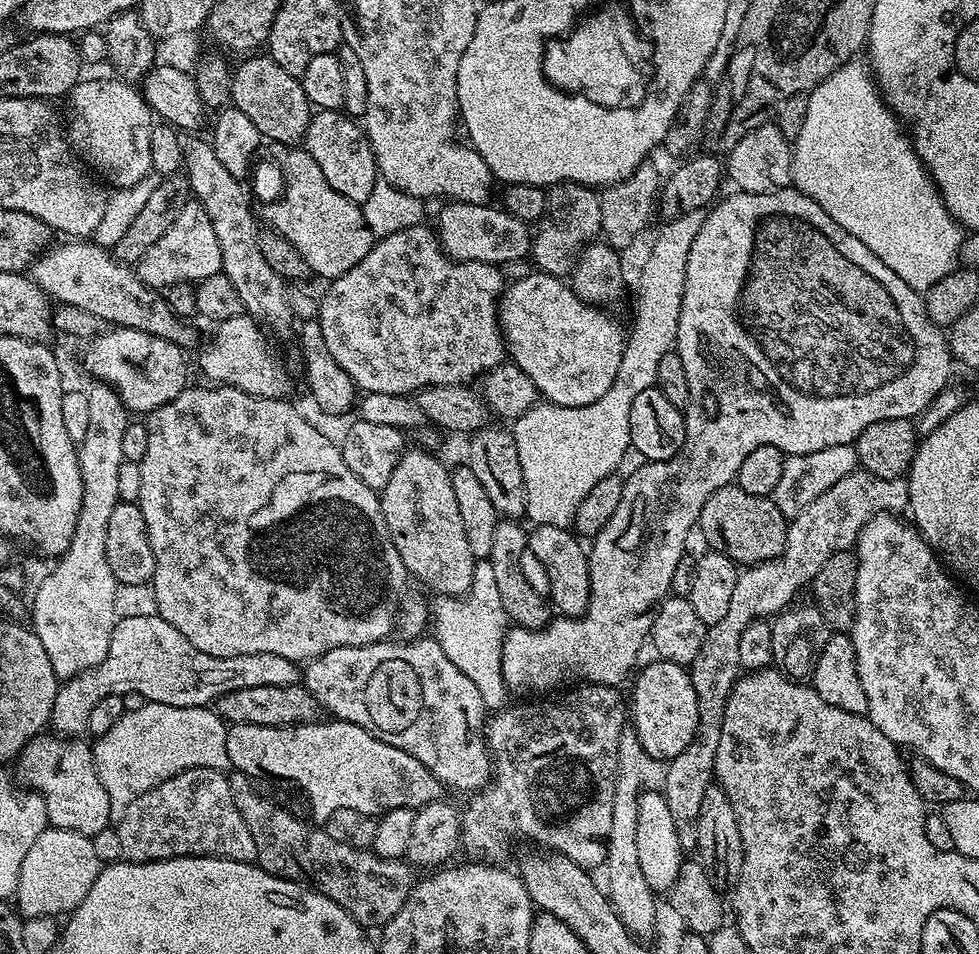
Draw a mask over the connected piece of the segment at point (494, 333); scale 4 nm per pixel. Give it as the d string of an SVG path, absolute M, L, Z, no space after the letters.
M427 223L418 226L410 226L406 230L398 230L398 234L379 237L373 243L370 254L358 262L346 274L335 277L332 284L324 292L324 297L320 300L320 313L318 319L322 328L322 335L326 338L326 349L330 350L330 355L335 362L338 362L341 369L353 380L357 389L367 392L381 392L382 394L392 394L408 396L420 391L426 386L450 386L451 384L471 385L471 380L479 381L485 372L494 366L505 363L506 349L504 346L504 334L500 330L500 313L498 305L501 295L506 287L506 279L499 267L495 264L487 264L478 261L458 261L443 251L437 233L433 231Z

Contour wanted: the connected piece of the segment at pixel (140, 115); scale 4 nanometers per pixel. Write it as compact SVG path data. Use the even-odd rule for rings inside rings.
M84 78L69 90L66 97L66 139L73 153L105 185L112 184L111 187L117 189L134 186L134 182L142 182L142 178L152 172L150 130L154 123L154 113L144 101L143 95L137 89L136 92L132 89L135 87L131 83L119 78L111 79Z

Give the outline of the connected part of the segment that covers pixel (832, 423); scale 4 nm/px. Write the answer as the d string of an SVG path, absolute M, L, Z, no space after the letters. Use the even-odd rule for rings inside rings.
M794 186L780 188L776 192L736 190L733 193L733 196L726 197L724 201L721 199L705 215L702 230L698 230L686 258L686 286L682 294L682 314L678 314L678 334L674 345L674 351L682 358L682 367L686 369L686 382L690 382L690 399L687 408L683 409L686 438L682 442L682 450L678 450L674 458L649 460L641 463L637 472L627 473L618 510L614 510L610 522L602 526L599 534L591 537L590 547L587 549L590 598L584 615L557 615L549 619L543 628L512 626L507 629L502 642L501 672L507 691L513 697L544 698L565 686L581 684L620 686L628 675L628 679L633 675L637 667L636 659L639 658L640 651L646 648L646 641L652 630L652 615L660 601L669 595L674 570L686 553L684 543L697 527L702 506L706 506L706 498L710 498L714 490L735 481L738 466L742 466L746 454L758 450L758 446L774 446L785 457L790 457L814 454L814 450L826 450L826 446L855 445L866 426L874 426L874 422L883 420L912 420L919 417L926 406L934 402L936 395L949 387L951 380L948 379L952 376L954 361L948 348L945 329L938 327L926 314L923 295L900 278L882 256L875 256L870 249L862 246L862 242L858 242L854 234L842 230L842 226L838 226L838 222L834 222L834 218L830 218L830 214L826 214L826 210L818 206L818 202L814 202L814 198L802 194Z

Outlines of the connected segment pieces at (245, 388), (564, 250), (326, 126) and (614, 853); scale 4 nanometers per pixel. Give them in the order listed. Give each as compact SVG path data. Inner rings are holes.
M241 314L219 321L215 328L216 333L213 334L212 341L204 349L203 347L199 349L200 372L208 379L205 381L216 386L228 384L251 396L261 396L271 400L289 395L288 376L284 373L283 366L276 361L276 356L268 345L269 337L261 325L251 316Z
M554 184L547 189L544 217L535 225L530 260L541 272L567 277L580 254L601 235L601 193L586 184Z
M340 110L317 111L308 124L302 147L314 162L318 162L326 182L330 182L342 198L350 198L350 202L361 206L370 198L370 190L374 190L374 182L378 179L376 159L363 127L353 117Z
M626 726L618 738L618 770L614 782L614 806L610 813L610 834L606 846L606 858L602 865L603 883L606 885L608 901L614 906L618 918L626 930L637 938L644 935L656 924L657 893L642 874L638 863L638 802L643 792L658 792L666 782L667 763L650 758L638 742L635 728Z

